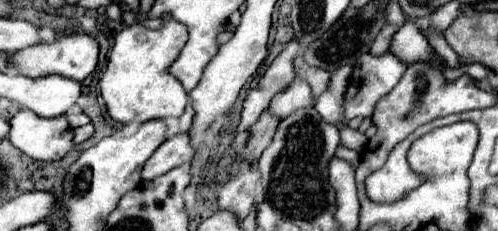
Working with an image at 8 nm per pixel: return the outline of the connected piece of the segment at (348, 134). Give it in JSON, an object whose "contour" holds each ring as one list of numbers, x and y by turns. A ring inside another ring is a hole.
{"contour":[[348,124,340,130,340,138,342,138,342,144,346,144,348,148,354,148,354,150,358,150,358,152,360,152,360,150,366,146,366,142,368,142,366,136,362,136,358,130,348,128]]}

